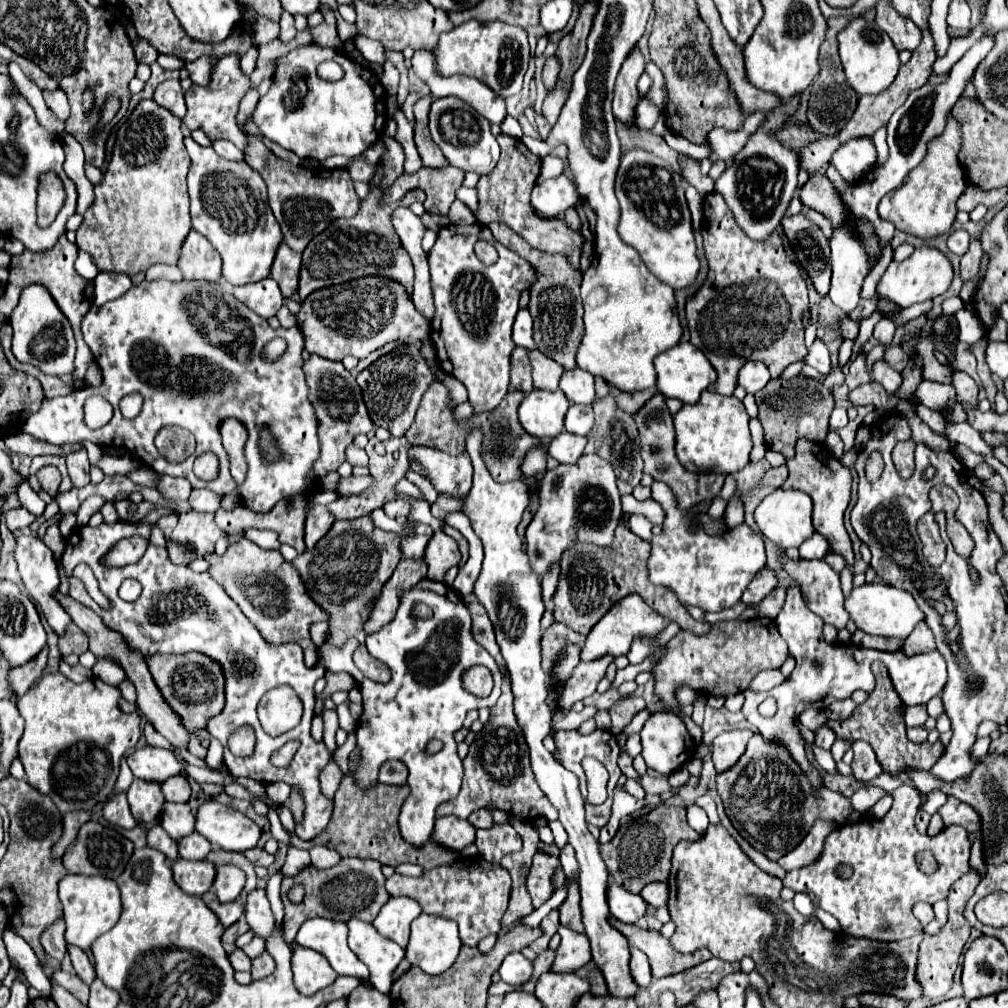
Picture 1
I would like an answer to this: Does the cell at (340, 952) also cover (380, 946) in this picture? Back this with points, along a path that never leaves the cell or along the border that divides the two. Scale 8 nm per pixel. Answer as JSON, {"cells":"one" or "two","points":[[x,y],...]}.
{"cells":"two","points":[[347,923],[348,945],[356,954],[356,957],[368,967],[369,979]]}

